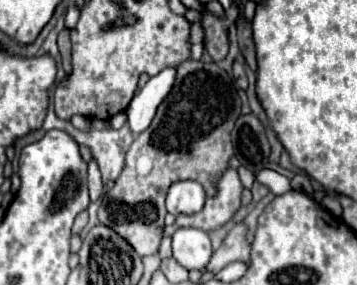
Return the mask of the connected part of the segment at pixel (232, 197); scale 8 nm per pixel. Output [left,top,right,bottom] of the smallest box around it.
[176,168,242,230]

